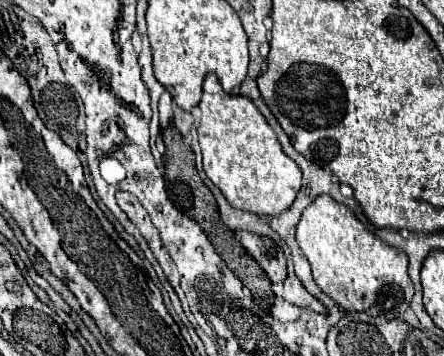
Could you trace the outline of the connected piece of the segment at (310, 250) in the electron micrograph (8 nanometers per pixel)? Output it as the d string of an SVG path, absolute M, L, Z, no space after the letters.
M328 194L318 196L304 212L296 228L296 242L312 266L312 276L320 290L328 294L344 312L366 312L372 318L384 316L386 320L402 318L414 296L412 282L408 278L408 262L402 250L386 246L376 238L344 204L338 204Z

